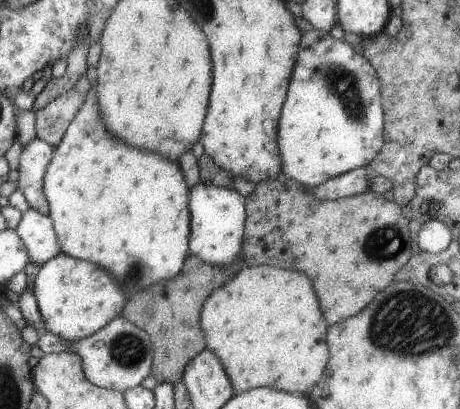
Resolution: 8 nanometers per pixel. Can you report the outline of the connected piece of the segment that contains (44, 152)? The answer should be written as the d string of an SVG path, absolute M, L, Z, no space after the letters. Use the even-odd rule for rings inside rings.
M32 139L20 155L20 177L18 189L22 191L28 205L41 215L49 216L50 205L44 195L44 175L54 157L55 147L50 146L42 139Z

